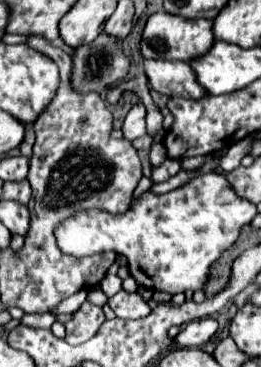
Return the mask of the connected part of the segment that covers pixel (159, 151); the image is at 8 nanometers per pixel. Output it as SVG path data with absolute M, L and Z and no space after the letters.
M155 143L151 146L151 151L149 155L149 160L152 165L152 168L157 168L162 165L166 160L166 148L163 143Z

